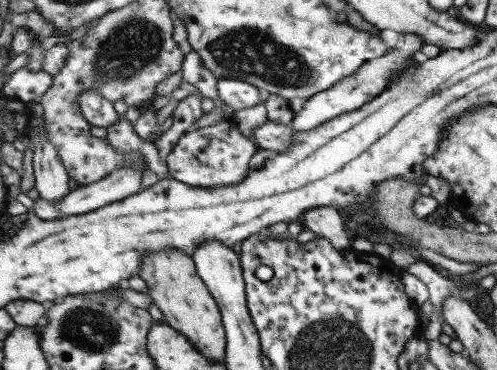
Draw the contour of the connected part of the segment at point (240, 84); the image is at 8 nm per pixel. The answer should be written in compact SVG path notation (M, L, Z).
M218 79L218 95L220 99L236 111L255 107L267 100L267 95L251 83L235 79Z

